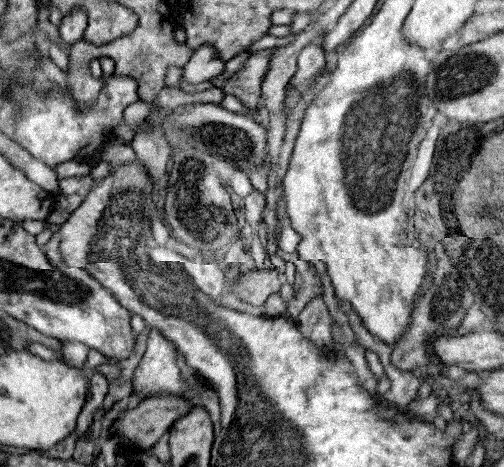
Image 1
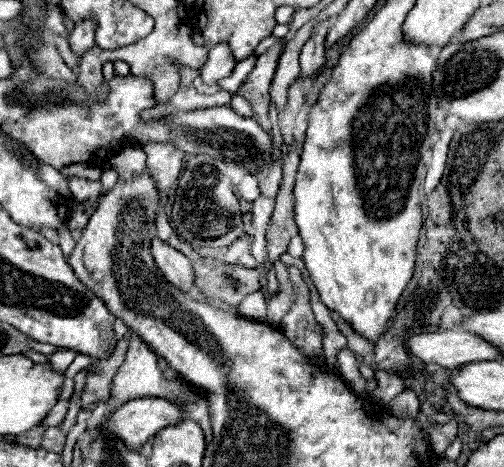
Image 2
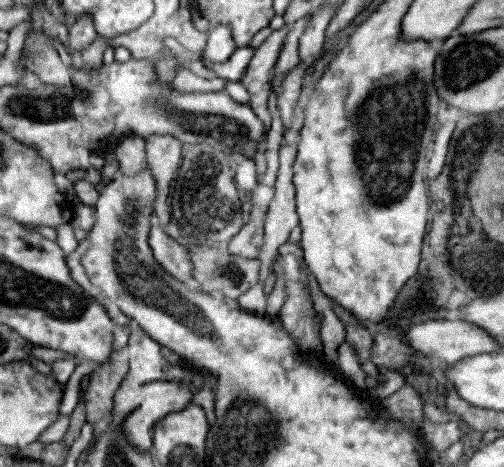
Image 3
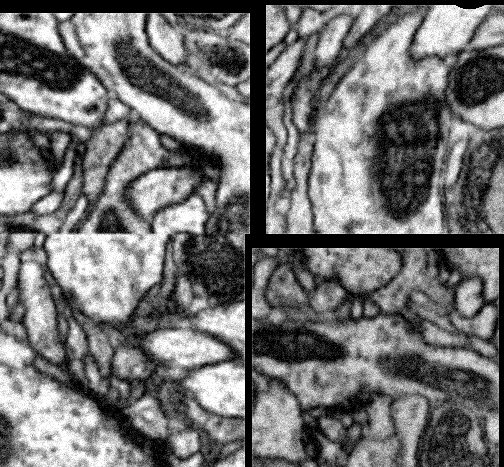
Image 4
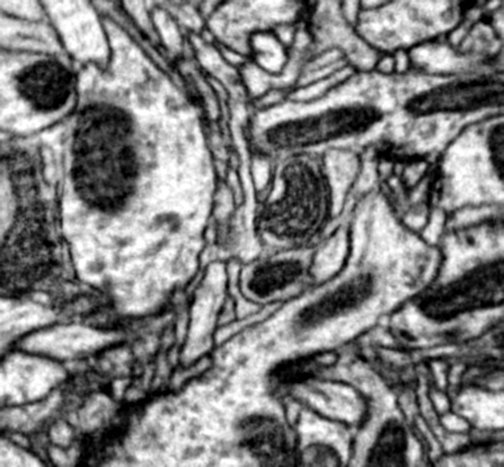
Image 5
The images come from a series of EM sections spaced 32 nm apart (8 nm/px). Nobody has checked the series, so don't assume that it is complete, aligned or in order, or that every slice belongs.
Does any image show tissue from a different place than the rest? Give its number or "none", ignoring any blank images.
none

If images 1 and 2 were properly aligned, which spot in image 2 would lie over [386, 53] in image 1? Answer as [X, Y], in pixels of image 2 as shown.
[389, 49]

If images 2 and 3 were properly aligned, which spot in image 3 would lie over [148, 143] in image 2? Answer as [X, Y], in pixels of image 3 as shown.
[148, 131]

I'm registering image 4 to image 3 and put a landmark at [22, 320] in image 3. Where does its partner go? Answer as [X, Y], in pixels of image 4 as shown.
[17, 90]

